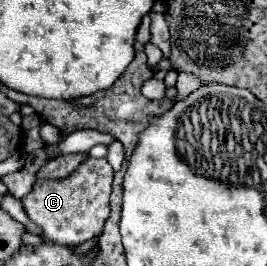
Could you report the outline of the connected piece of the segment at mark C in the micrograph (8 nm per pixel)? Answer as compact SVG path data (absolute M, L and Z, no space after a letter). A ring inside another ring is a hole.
M86 158L66 180L40 180L32 192L22 198L28 218L44 230L44 240L60 246L78 246L100 236L110 216L110 192L114 170L104 158Z

